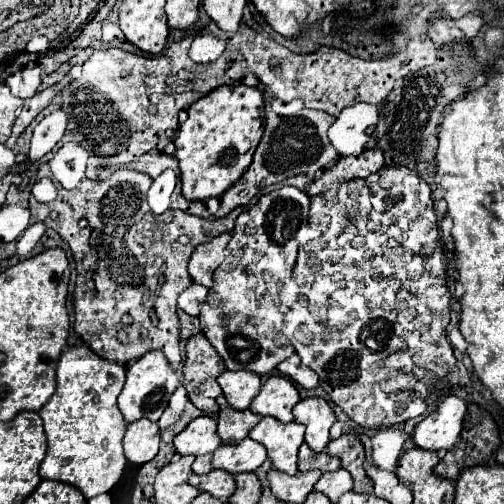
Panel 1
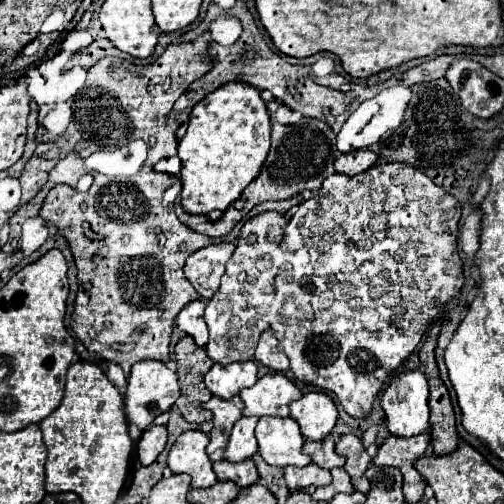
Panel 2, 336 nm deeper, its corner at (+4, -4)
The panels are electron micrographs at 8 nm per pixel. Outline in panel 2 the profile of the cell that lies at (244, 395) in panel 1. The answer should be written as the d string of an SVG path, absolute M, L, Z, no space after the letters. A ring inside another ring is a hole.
M253 360L233 362L227 366L213 364L205 374L205 386L219 398L231 398L239 394L241 388L253 386L257 380L257 366Z

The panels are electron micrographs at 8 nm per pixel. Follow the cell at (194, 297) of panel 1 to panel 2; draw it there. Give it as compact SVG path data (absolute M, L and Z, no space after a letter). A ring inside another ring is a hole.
M195 300L191 304L187 304L179 316L177 316L177 326L195 340L195 344L199 348L205 348L207 340L209 340L209 332L207 332L207 324L203 318L203 310L205 310L205 300Z

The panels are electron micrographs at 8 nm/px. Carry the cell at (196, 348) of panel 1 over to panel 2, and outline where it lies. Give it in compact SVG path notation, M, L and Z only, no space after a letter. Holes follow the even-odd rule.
M185 336L175 346L175 362L177 362L177 376L181 382L181 394L175 402L181 416L187 422L201 424L211 420L211 412L207 412L201 404L205 404L213 394L203 384L203 376L213 366L213 360L207 356L205 348L197 348L191 336Z

